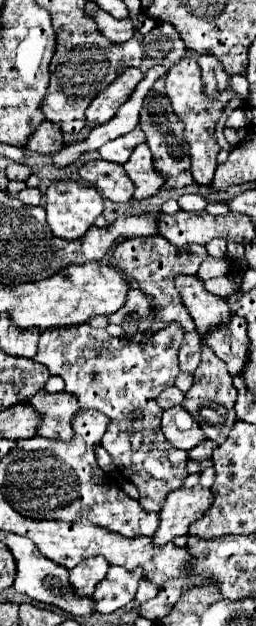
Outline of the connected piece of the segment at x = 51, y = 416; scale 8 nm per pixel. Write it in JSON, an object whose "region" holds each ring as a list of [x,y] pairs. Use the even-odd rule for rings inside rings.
{"region":[[[40,390],[40,394],[32,396],[28,404],[42,416],[42,424],[38,428],[38,436],[52,438],[52,440],[70,440],[72,438],[72,424],[70,420],[80,410],[78,400],[68,394],[48,394]]]}

